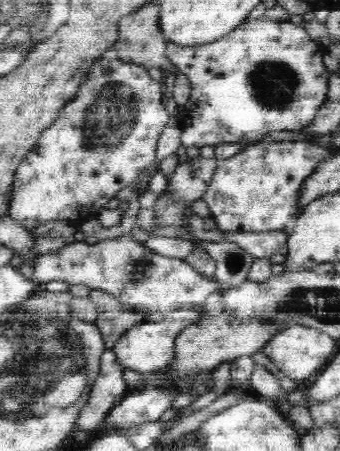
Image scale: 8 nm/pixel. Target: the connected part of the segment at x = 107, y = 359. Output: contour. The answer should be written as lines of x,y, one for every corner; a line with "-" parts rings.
106,348
101,355
100,374
91,398
76,422
80,429
88,433
96,432
106,413
132,391
125,379
125,370
127,366
119,361
114,348

